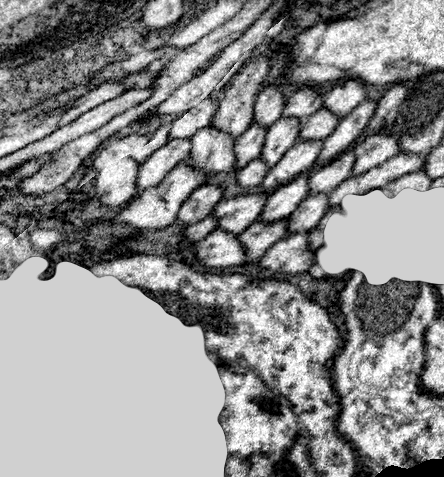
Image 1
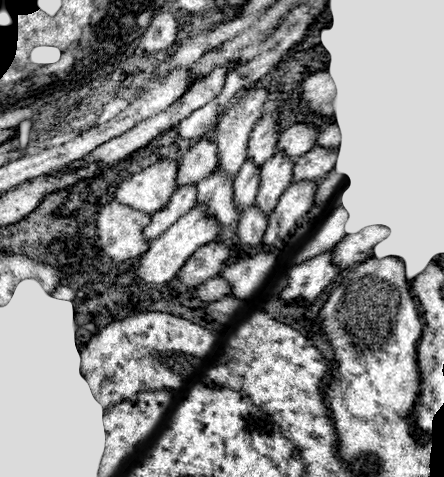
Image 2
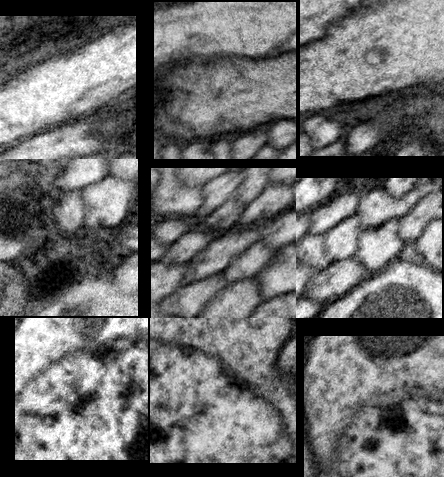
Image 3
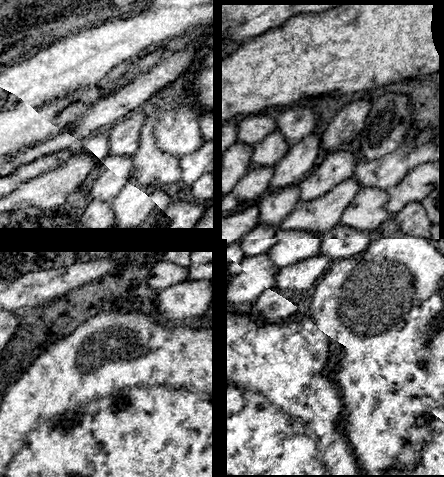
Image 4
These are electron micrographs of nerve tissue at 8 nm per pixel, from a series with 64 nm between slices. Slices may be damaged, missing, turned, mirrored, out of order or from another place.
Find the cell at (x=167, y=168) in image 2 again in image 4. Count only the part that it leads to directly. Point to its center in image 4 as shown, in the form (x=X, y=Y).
(x=110, y=184)

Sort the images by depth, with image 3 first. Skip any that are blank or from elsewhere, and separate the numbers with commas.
3, 4, 1, 2

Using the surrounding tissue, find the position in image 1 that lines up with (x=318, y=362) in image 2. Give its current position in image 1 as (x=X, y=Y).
(x=336, y=340)

